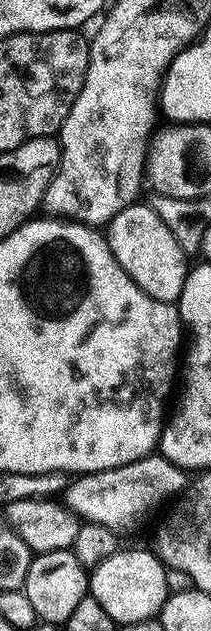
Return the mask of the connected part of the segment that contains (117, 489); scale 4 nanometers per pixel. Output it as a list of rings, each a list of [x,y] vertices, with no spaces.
[[[152,453],[129,465],[108,471],[92,471],[80,476],[79,481],[72,480],[65,492],[65,503],[80,520],[100,523],[126,537],[141,530],[167,502],[170,504],[184,490],[182,487],[187,483],[187,475],[184,468],[170,463],[162,454]]]

